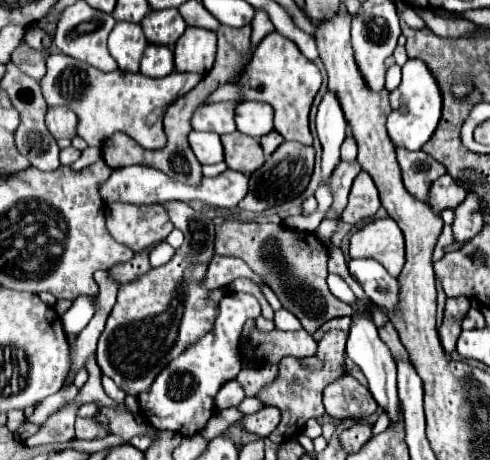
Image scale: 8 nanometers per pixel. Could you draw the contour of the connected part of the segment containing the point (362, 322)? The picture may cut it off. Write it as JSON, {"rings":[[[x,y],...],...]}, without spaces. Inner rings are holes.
{"rings":[[[356,313],[354,317],[354,325],[350,327],[350,335],[348,335],[348,343],[346,343],[346,355],[362,369],[362,373],[368,379],[368,389],[372,393],[372,397],[376,399],[376,403],[390,415],[390,421],[398,421],[398,391],[396,391],[396,361],[390,353],[390,349],[384,345],[384,341],[378,337],[378,329],[376,325],[362,317],[360,313]]]}

